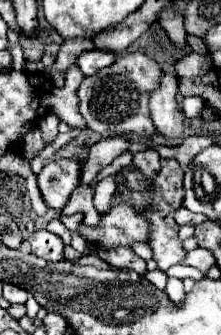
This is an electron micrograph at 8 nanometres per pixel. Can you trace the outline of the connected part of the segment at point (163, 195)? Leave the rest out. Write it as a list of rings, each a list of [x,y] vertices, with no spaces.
[[[162,160],[162,170],[160,174],[152,180],[148,198],[152,202],[152,212],[148,214],[148,220],[152,222],[152,242],[150,248],[154,252],[154,260],[158,262],[158,268],[166,272],[174,264],[182,264],[186,258],[186,250],[182,246],[182,240],[178,238],[178,224],[174,220],[174,212],[182,206],[184,200],[184,188],[182,188],[182,168],[176,160]]]

